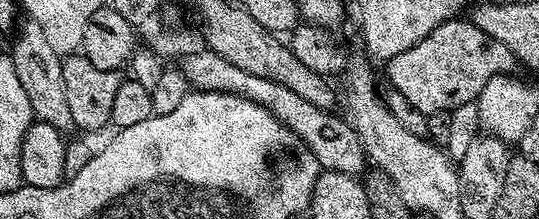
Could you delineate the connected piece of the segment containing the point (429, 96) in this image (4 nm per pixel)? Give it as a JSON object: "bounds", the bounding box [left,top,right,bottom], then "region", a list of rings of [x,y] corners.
{"bounds":[387,19,517,115],"region":[[[453,19],[434,27],[434,31],[426,35],[426,39],[417,41],[410,48],[399,50],[394,56],[387,58],[389,81],[387,84],[404,95],[410,107],[426,115],[451,111],[457,109],[459,105],[473,104],[492,76],[511,74],[515,70],[514,67],[517,68],[516,56],[506,47],[502,47],[498,39],[490,39],[490,35],[486,35],[486,31],[472,24],[471,20],[460,20]]]}

